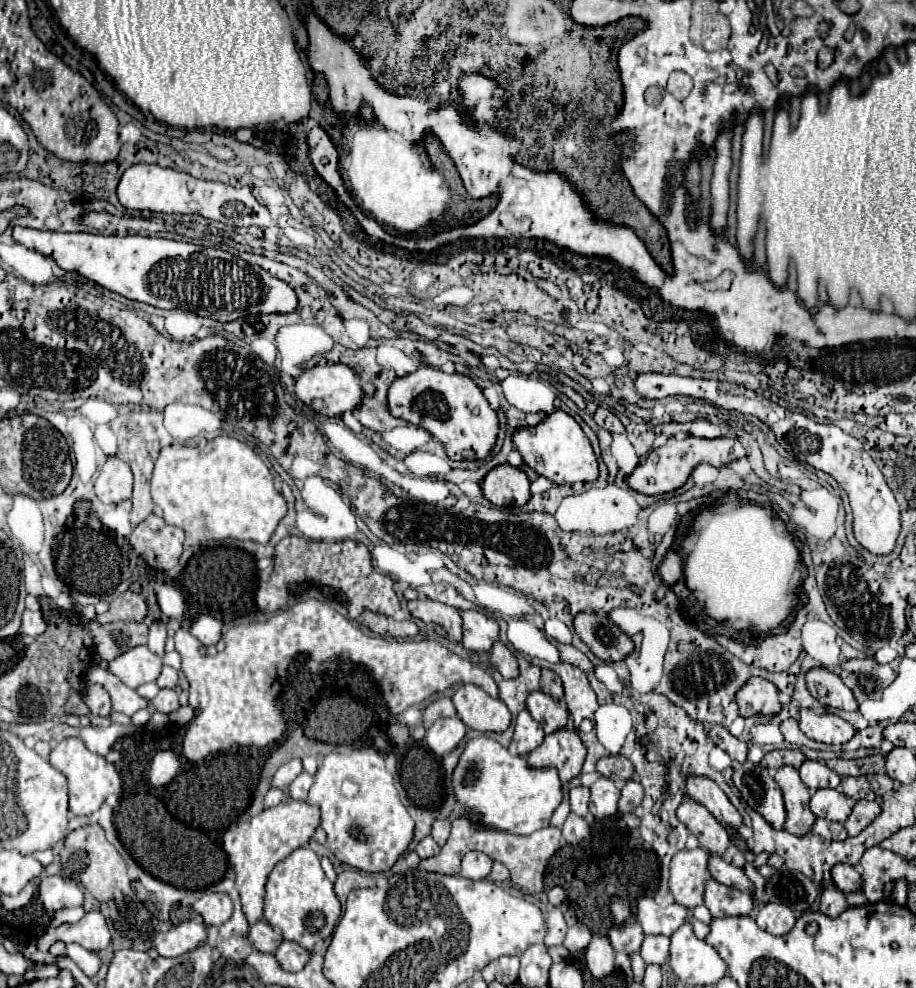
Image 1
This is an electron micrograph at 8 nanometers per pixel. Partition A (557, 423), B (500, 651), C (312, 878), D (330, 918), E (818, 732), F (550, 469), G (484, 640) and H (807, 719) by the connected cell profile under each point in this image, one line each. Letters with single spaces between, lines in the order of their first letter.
A F
B
C D
E H
G

